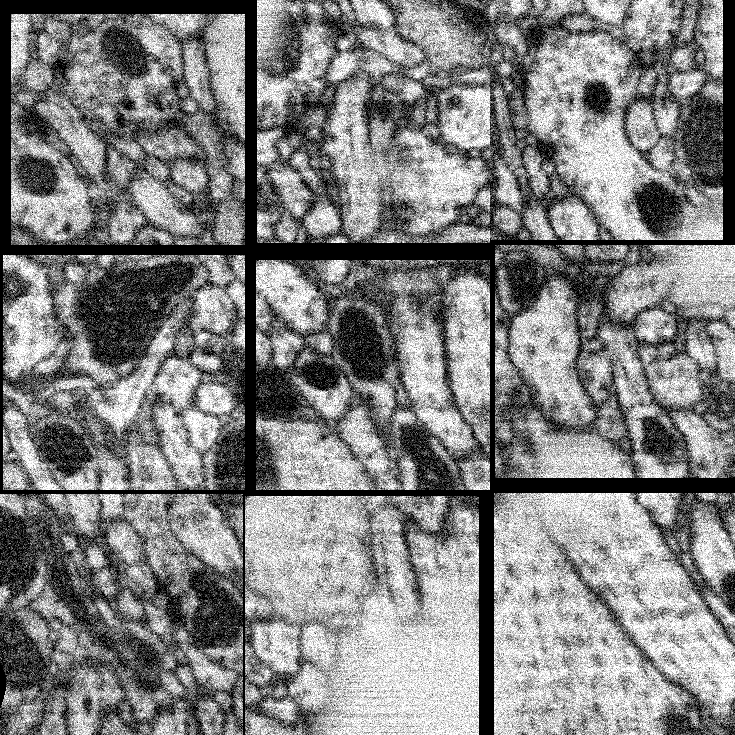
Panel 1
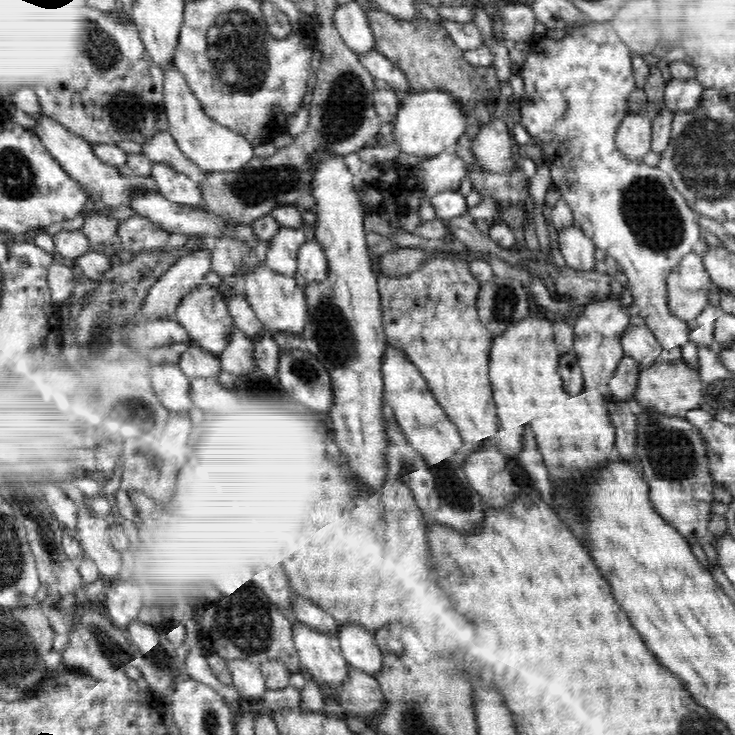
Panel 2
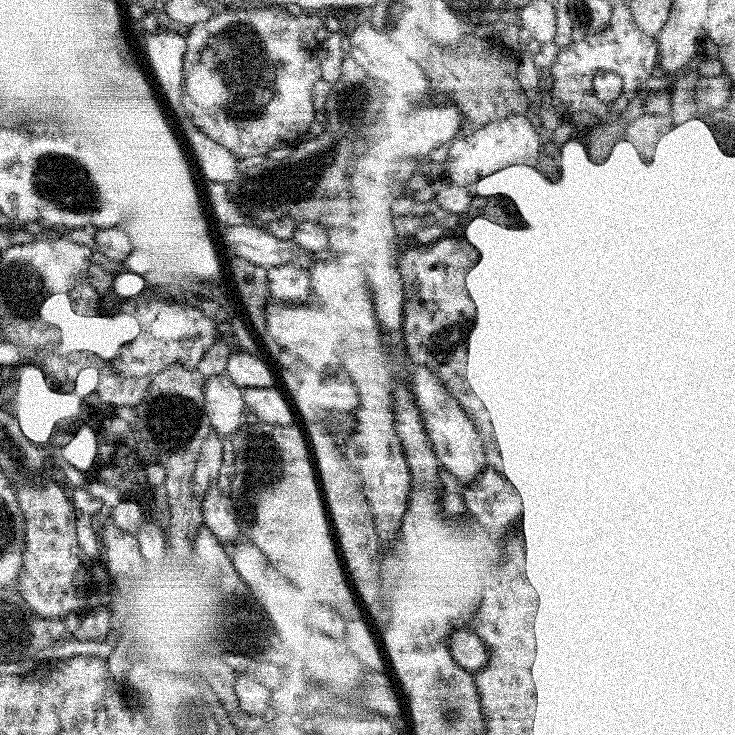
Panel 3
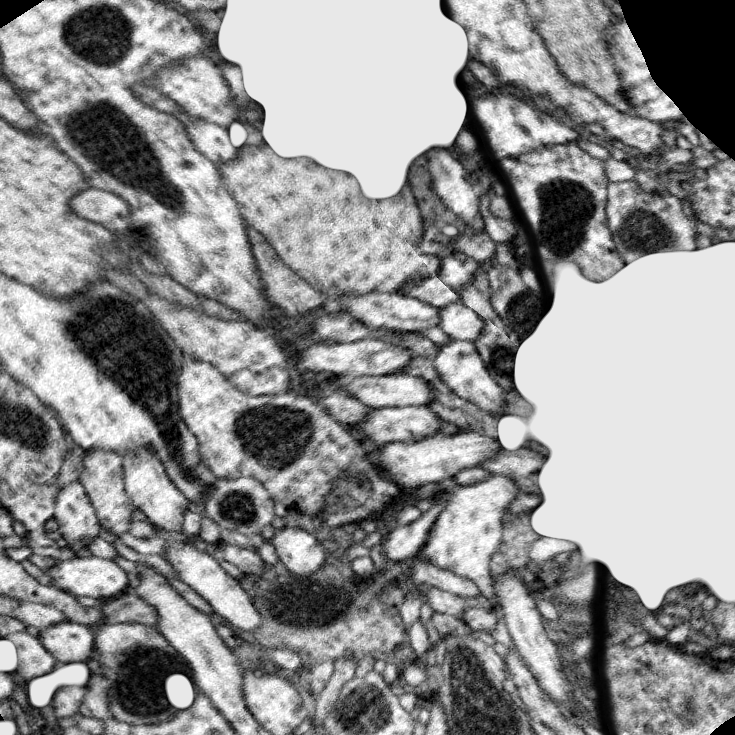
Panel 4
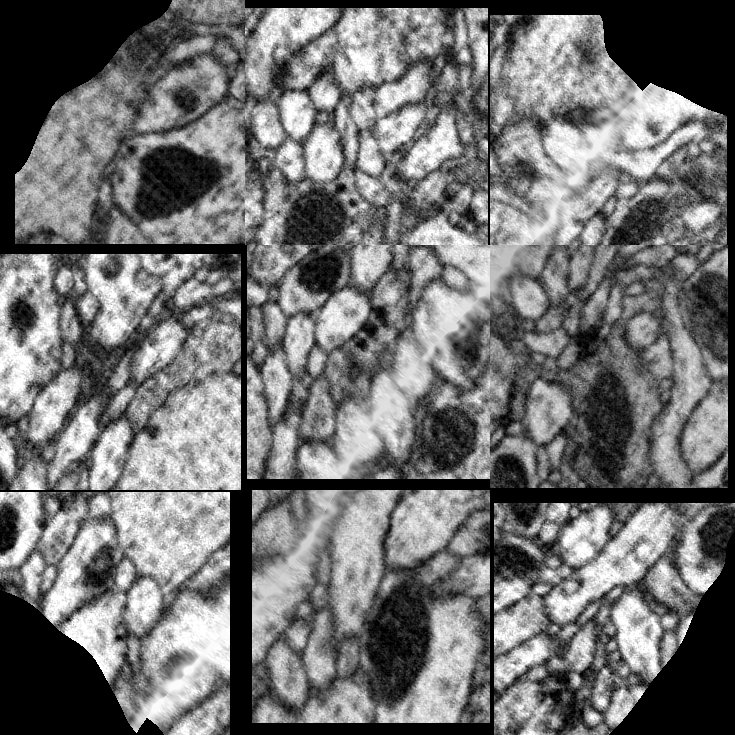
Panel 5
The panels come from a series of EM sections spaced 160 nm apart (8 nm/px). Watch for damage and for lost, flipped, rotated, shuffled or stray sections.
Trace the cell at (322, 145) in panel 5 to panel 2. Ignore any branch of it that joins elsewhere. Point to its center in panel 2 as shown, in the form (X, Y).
(116, 186)

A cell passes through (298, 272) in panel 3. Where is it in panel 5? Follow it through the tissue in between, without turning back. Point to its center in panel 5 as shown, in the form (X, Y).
(343, 315)

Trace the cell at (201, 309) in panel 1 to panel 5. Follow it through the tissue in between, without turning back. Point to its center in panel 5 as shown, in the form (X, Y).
(301, 337)

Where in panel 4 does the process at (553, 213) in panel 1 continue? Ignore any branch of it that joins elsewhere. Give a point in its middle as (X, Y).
(199, 571)

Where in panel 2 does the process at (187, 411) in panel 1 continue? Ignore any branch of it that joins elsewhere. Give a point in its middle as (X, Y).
(178, 430)

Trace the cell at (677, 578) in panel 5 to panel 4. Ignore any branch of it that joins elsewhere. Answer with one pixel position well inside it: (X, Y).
(129, 608)

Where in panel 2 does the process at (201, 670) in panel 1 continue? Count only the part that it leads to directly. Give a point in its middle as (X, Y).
(246, 677)

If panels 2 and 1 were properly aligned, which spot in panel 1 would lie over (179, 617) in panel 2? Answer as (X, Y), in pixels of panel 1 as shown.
(180, 606)

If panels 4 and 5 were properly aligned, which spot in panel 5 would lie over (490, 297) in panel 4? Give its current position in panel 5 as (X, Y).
(288, 260)

